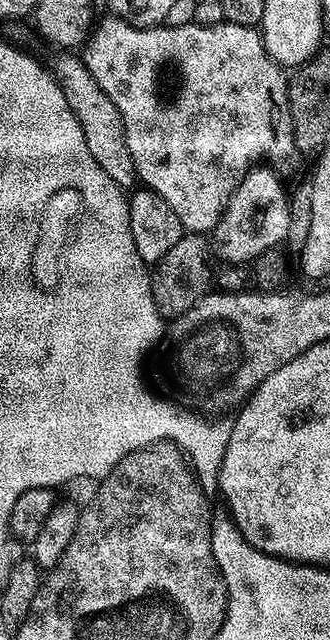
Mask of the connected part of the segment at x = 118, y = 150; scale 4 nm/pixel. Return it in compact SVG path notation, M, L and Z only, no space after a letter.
M61 53L54 63L51 63L51 70L57 76L58 83L63 89L63 97L67 97L67 105L75 113L75 121L79 121L79 129L83 129L83 137L87 141L87 149L91 157L99 161L99 169L111 177L123 189L134 186L137 179L137 170L133 168L131 161L131 149L127 149L127 133L123 125L123 117L119 109L115 109L115 101L99 89L99 81L91 77L84 58L77 53Z

